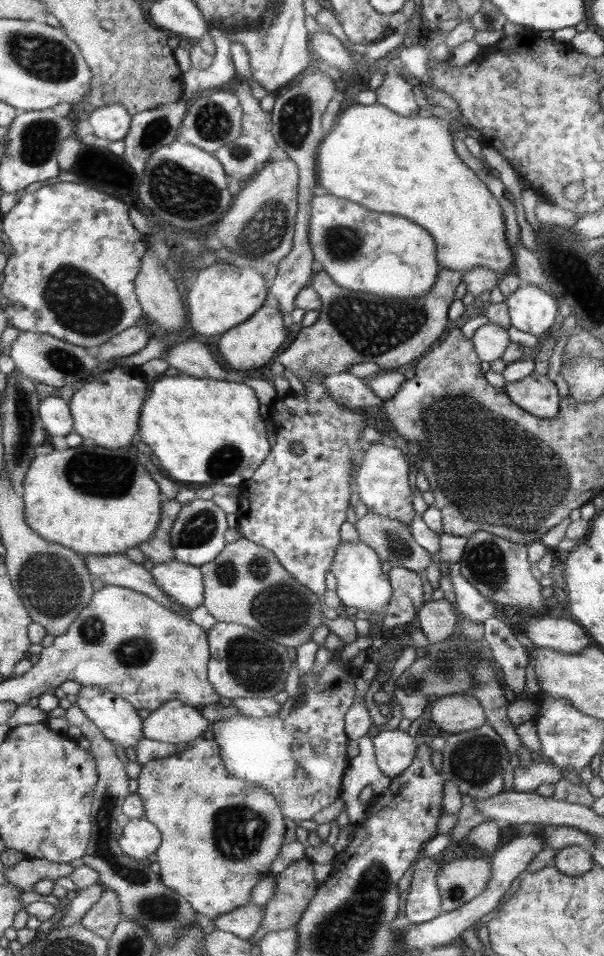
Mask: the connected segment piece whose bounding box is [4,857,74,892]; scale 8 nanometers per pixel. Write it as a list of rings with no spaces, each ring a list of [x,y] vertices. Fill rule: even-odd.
[[[25,858],[13,868],[4,868],[5,878],[20,887],[24,892],[34,889],[36,883],[50,879],[56,882],[63,876],[69,877],[73,872],[72,866],[64,862],[52,862],[44,858]]]

